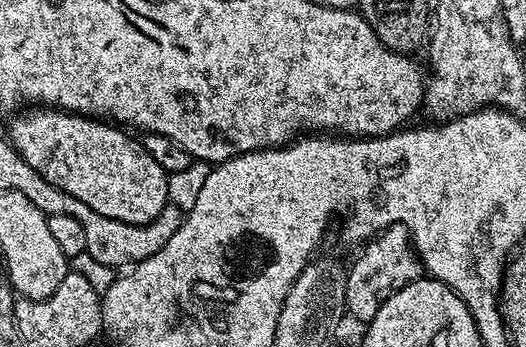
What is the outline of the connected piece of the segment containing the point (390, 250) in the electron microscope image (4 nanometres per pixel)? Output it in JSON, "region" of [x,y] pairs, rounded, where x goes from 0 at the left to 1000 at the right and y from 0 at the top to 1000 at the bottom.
{"region":[[[770,648],[734,654],[686,718],[692,720],[679,735],[677,755],[669,767],[663,761],[658,775],[662,801],[654,885],[663,916],[679,914],[686,931],[698,931],[711,919],[719,885],[726,885],[726,873],[734,873],[741,850],[764,839],[764,827],[787,816],[800,798],[802,767]]]}

